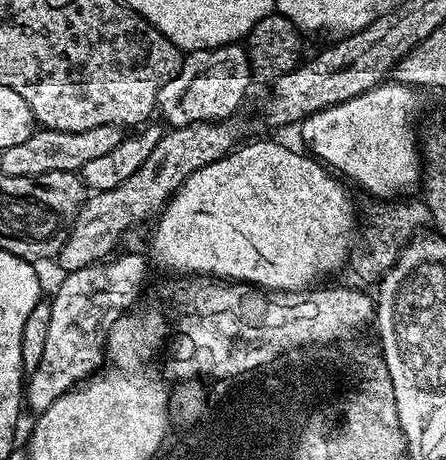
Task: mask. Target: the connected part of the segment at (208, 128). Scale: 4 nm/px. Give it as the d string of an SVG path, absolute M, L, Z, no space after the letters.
M239 117L220 119L218 123L194 123L184 127L171 127L161 137L153 153L149 153L145 165L141 165L141 169L137 169L137 173L133 173L129 181L117 185L117 189L88 194L87 202L75 218L71 233L58 253L57 263L63 266L62 270L76 271L104 262L130 227L145 222L151 214L154 216L197 169L230 155L240 146L244 138L242 135L246 131L247 127Z

